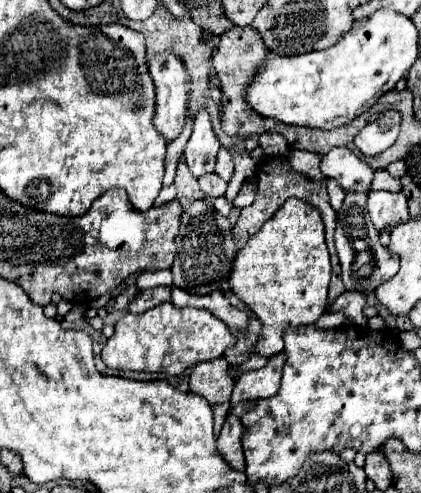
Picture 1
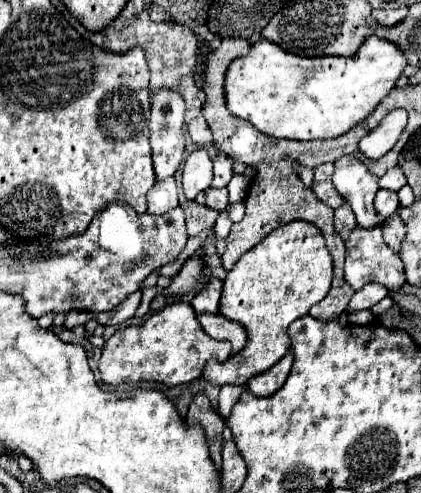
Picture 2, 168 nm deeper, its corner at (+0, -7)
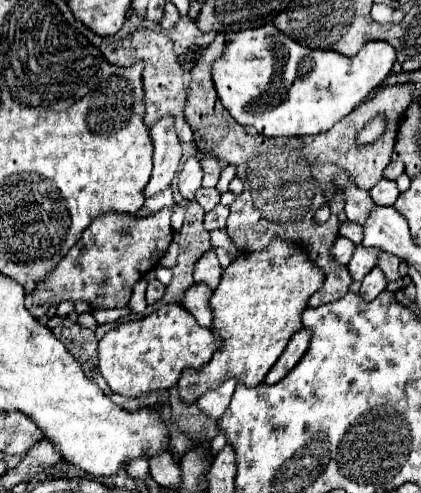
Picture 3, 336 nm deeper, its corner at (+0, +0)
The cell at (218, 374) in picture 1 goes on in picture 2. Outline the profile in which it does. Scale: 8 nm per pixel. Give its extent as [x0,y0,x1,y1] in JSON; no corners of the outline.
[186,393,226,469]

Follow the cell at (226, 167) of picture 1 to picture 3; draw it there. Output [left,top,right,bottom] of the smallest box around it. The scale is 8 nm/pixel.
[200,158,220,188]

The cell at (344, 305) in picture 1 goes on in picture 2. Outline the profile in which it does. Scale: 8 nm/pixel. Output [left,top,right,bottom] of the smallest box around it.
[348,283,388,313]

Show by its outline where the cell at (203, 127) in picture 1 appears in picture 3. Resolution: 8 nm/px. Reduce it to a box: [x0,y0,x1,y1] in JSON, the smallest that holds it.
[178,156,202,200]

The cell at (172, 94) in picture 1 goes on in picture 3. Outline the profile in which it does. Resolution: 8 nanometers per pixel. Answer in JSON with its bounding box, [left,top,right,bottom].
[144,116,182,198]

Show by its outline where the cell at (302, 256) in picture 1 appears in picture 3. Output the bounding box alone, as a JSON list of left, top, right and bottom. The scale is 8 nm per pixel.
[178,240,324,404]

